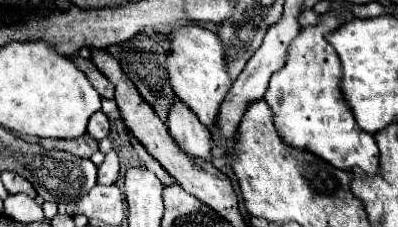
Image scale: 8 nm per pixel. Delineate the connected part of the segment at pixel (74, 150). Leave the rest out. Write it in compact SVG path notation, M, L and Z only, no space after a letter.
M88 133L84 137L76 137L76 139L40 139L40 145L44 149L68 151L68 153L82 157L82 159L90 159L92 153L98 151L98 141L92 139Z

